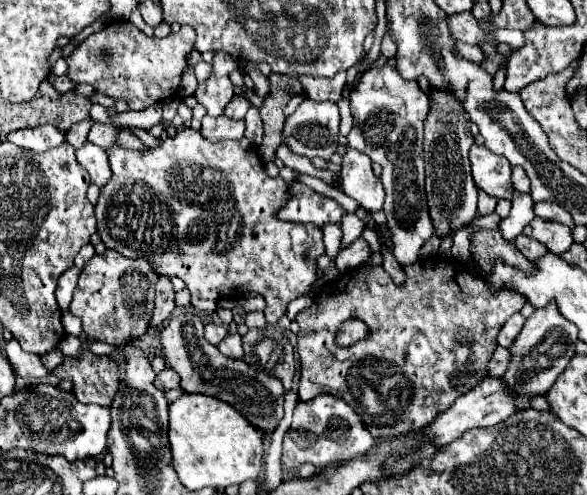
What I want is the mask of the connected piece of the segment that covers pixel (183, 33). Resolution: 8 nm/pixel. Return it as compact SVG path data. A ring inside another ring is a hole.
M126 19L110 21L102 31L84 39L76 51L66 59L68 77L74 83L88 83L94 91L112 99L124 99L130 111L148 109L162 99L168 99L180 89L180 75L188 65L188 55L194 49L196 33L190 25L184 25L178 33L170 33L164 39L146 37ZM106 51L108 59L102 59Z

